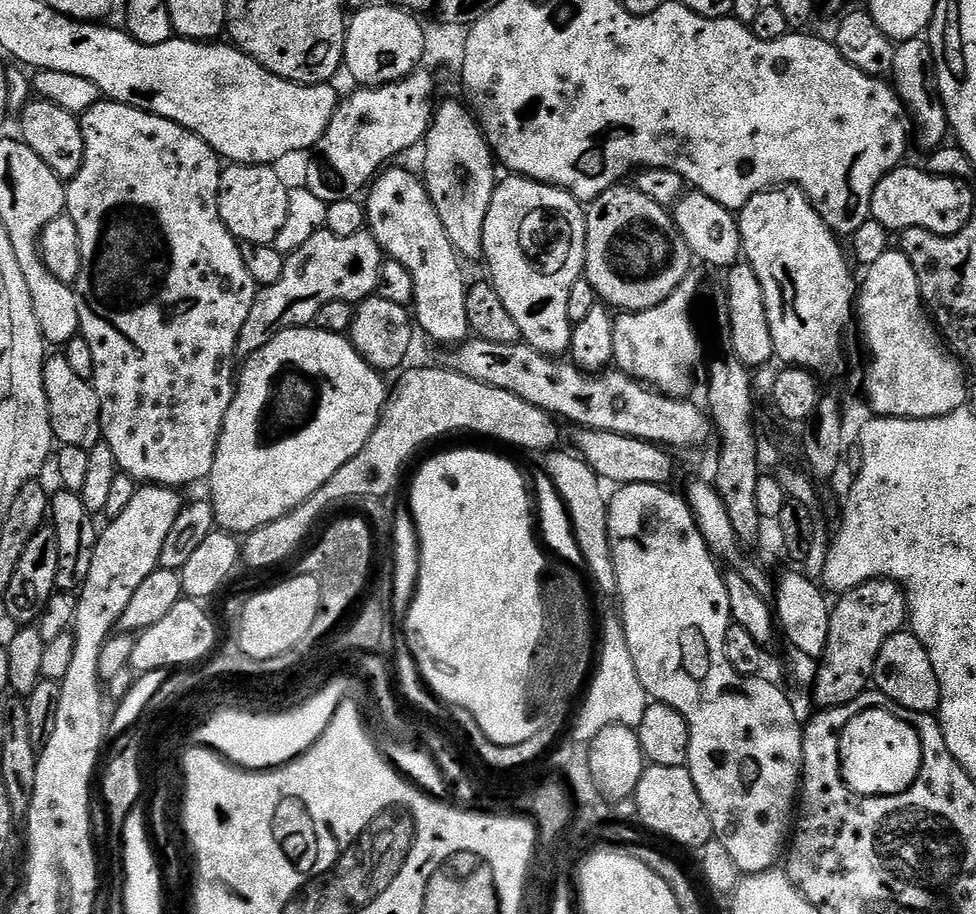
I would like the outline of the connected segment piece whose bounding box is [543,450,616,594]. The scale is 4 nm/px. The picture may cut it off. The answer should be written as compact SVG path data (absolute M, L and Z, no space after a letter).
M552 450L543 457L544 468L548 471L551 487L555 488L568 512L572 533L580 547L586 572L596 579L596 584L604 592L616 592L616 571L612 561L612 547L608 541L608 500L600 487L600 477L590 470L590 466L571 451Z

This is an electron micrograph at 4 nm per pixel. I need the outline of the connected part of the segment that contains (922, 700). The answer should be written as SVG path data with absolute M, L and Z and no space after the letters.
M901 630L886 638L876 659L872 680L875 691L890 698L905 713L935 713L940 707L938 674L934 674L934 666L930 666L930 654L926 654L922 642L918 642L918 638L911 631Z

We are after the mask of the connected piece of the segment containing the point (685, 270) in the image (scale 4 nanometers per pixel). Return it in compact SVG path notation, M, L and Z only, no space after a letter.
M617 186L603 192L586 208L586 254L584 255L583 279L595 289L595 295L609 309L620 312L641 312L658 306L678 285L686 279L694 264L694 257L688 251L682 234L676 229L676 221L669 209L650 202L634 186Z

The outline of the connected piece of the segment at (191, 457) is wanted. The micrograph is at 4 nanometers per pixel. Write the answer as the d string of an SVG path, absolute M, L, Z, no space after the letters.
M101 98L90 110L79 117L84 143L84 161L73 180L66 184L66 214L78 230L80 269L74 281L80 319L79 335L94 354L92 383L100 399L100 435L103 443L114 450L116 467L145 485L163 484L166 488L179 489L180 484L196 484L207 481L212 475L216 447L226 414L230 410L234 391L234 372L224 368L231 356L237 355L236 343L246 318L250 318L250 306L254 306L258 285L250 278L246 262L242 262L240 244L220 217L221 157L198 134L178 126L161 116L144 112L141 108L119 104L116 100Z

